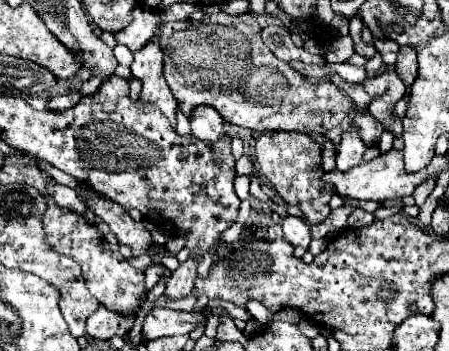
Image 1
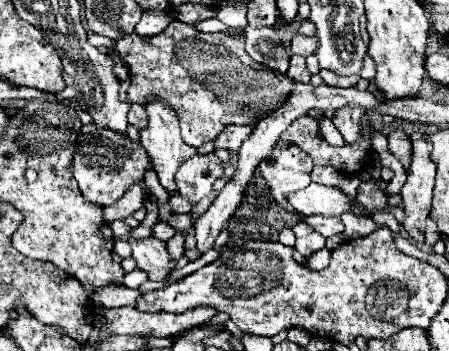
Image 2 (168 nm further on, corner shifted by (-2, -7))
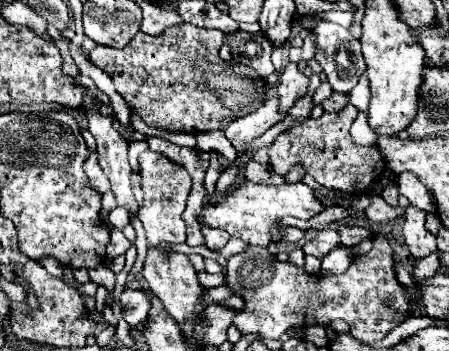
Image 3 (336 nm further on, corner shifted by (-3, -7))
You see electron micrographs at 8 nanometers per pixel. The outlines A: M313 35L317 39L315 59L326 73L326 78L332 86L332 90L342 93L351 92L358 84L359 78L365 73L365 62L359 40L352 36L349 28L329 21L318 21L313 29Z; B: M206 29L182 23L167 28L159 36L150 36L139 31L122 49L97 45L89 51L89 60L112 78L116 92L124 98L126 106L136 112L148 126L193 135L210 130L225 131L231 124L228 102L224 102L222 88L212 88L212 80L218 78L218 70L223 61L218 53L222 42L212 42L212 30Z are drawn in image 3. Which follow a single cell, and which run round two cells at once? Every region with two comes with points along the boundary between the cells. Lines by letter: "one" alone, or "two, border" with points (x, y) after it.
A: one
B: one

